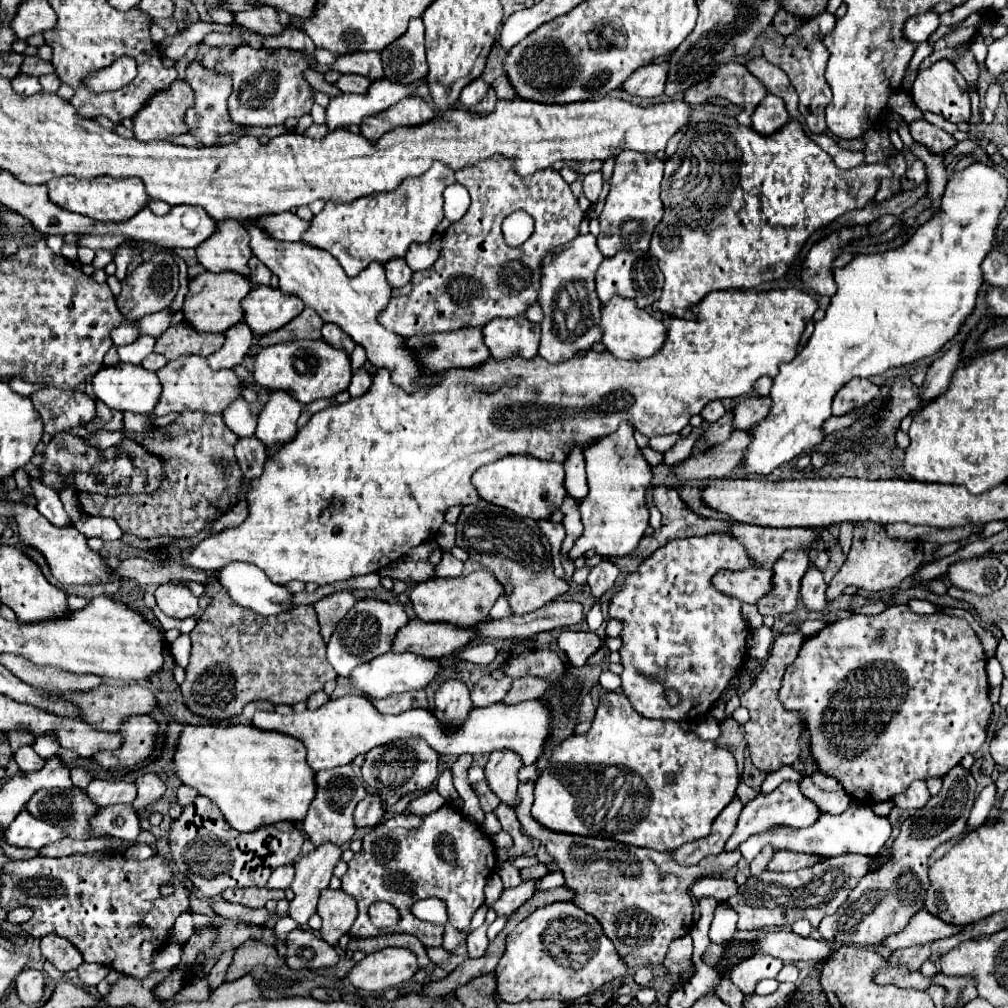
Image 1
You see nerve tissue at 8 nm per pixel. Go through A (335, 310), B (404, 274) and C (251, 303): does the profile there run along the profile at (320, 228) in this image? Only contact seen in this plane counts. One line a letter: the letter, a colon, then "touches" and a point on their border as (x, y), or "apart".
A: touches (339, 262)
B: touches (393, 257)
C: apart

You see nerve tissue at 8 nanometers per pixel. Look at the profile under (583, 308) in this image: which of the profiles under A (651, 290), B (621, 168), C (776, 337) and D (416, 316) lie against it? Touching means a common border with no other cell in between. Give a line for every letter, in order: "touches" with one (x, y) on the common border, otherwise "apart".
A: touches (597, 295)
B: touches (599, 248)
C: touches (561, 359)
D: touches (543, 261)

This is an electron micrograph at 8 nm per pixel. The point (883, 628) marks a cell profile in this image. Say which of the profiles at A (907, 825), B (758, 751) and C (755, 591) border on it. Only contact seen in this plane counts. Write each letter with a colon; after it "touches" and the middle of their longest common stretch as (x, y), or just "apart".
A: touches (950, 768)
B: touches (780, 686)
C: apart

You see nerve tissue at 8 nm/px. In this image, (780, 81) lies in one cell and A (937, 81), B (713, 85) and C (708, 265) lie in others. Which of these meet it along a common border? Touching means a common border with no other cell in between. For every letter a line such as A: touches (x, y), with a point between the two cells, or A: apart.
A: apart
B: touches (756, 77)
C: touches (798, 120)

